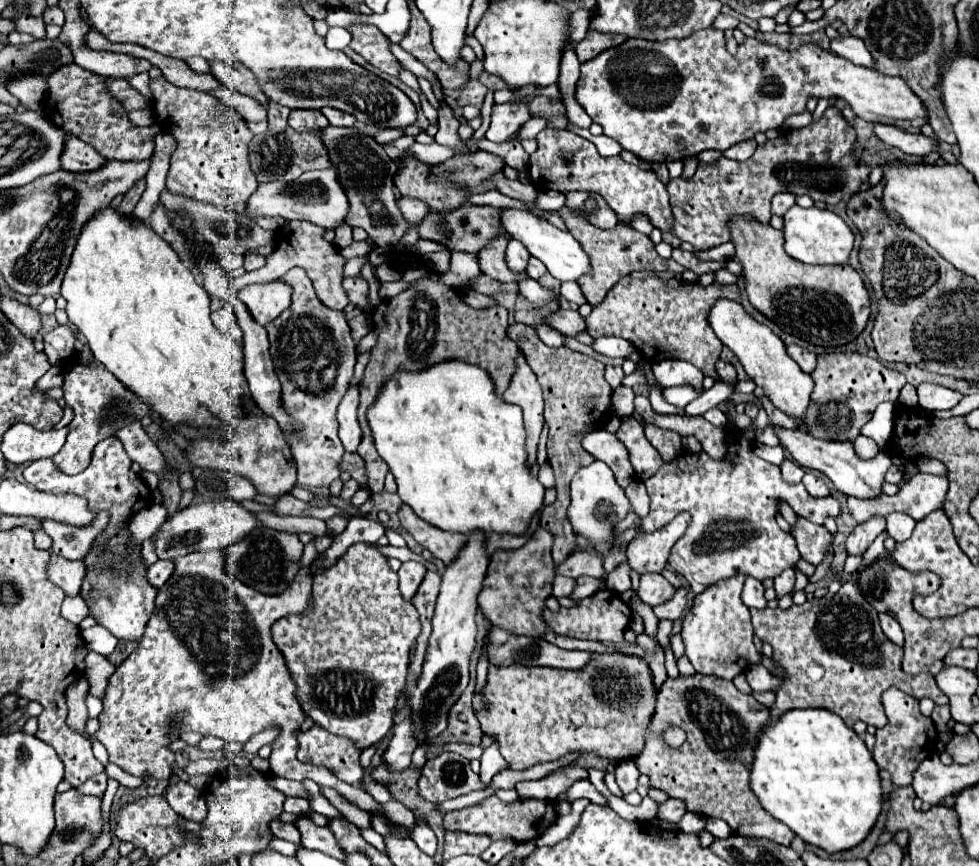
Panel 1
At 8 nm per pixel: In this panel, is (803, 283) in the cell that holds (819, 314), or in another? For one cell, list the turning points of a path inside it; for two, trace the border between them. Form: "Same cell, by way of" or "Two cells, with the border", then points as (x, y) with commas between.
Same cell, by way of (819, 293)

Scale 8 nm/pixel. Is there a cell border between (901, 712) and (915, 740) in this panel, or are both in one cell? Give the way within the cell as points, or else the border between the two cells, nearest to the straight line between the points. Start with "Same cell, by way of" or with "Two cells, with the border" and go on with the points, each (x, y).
Same cell, by way of (913, 726)

